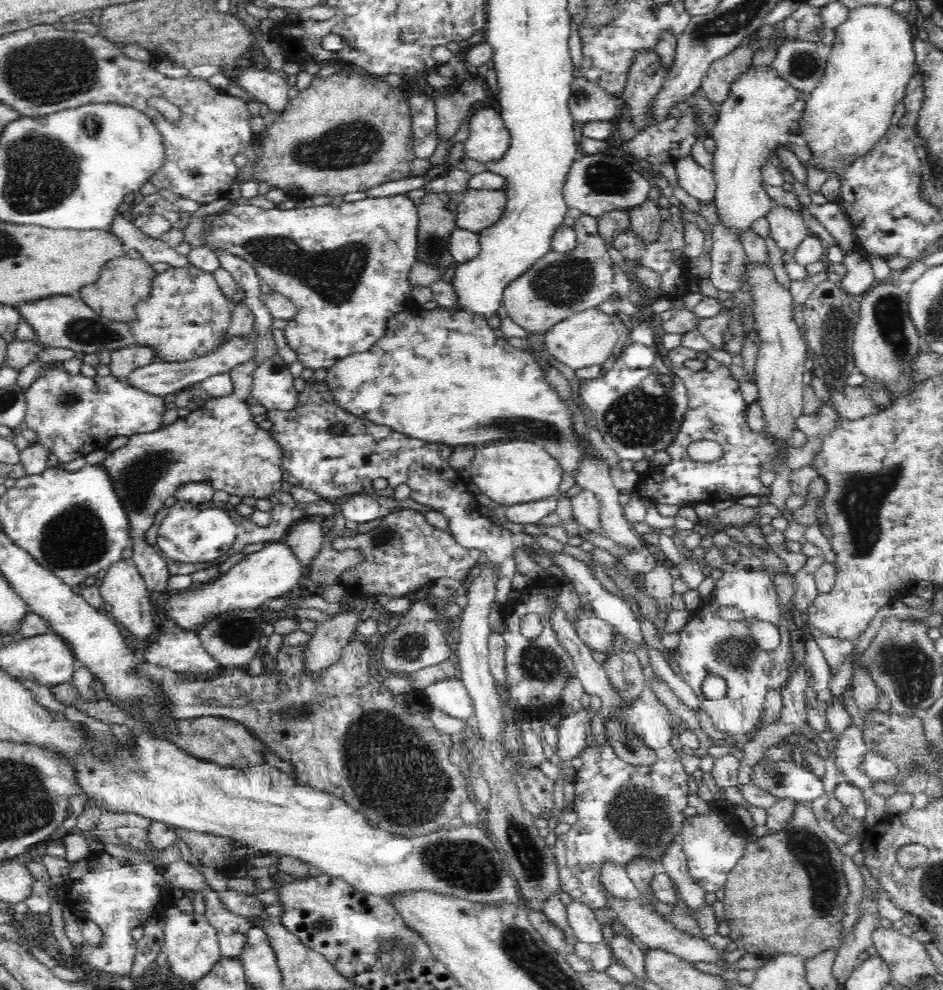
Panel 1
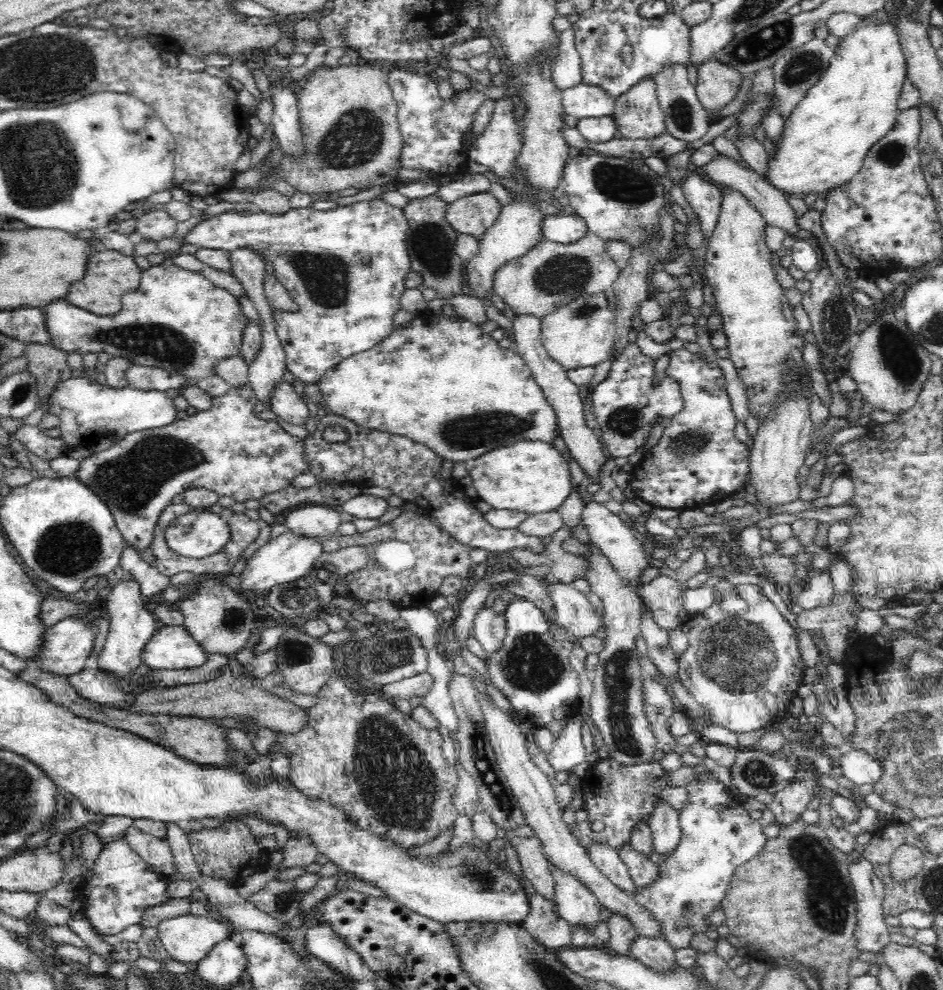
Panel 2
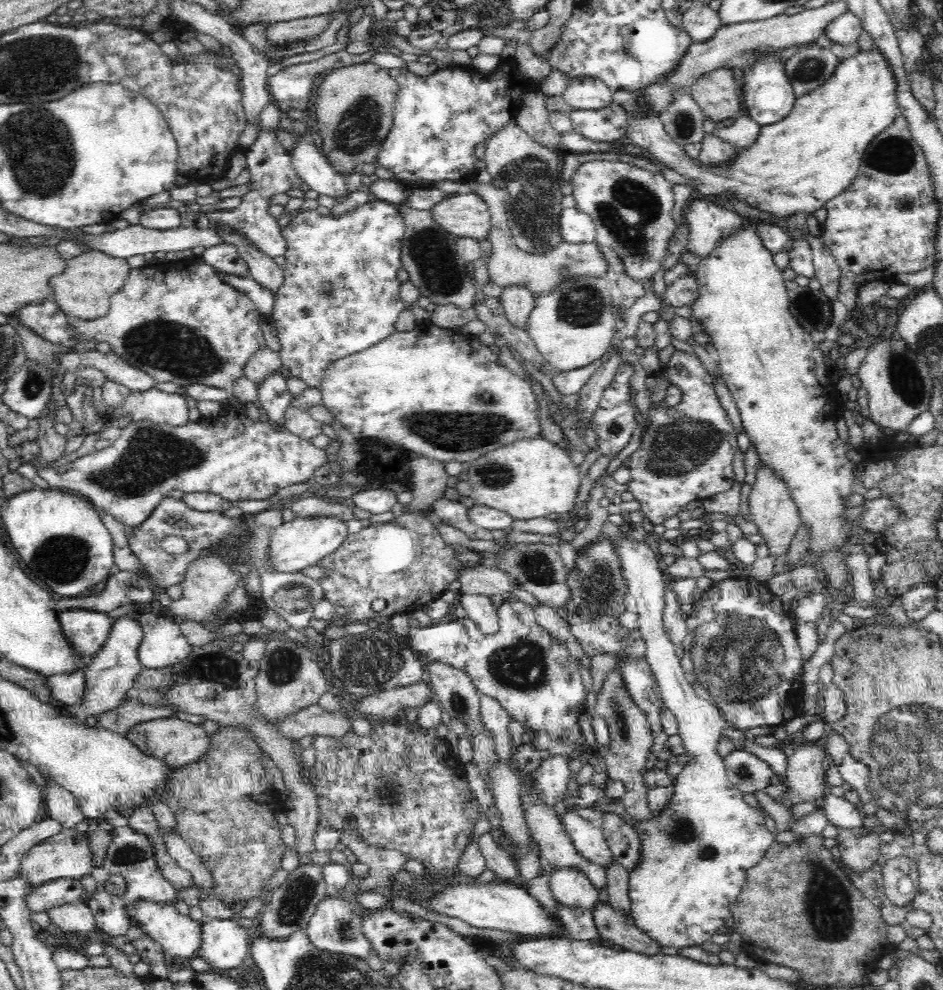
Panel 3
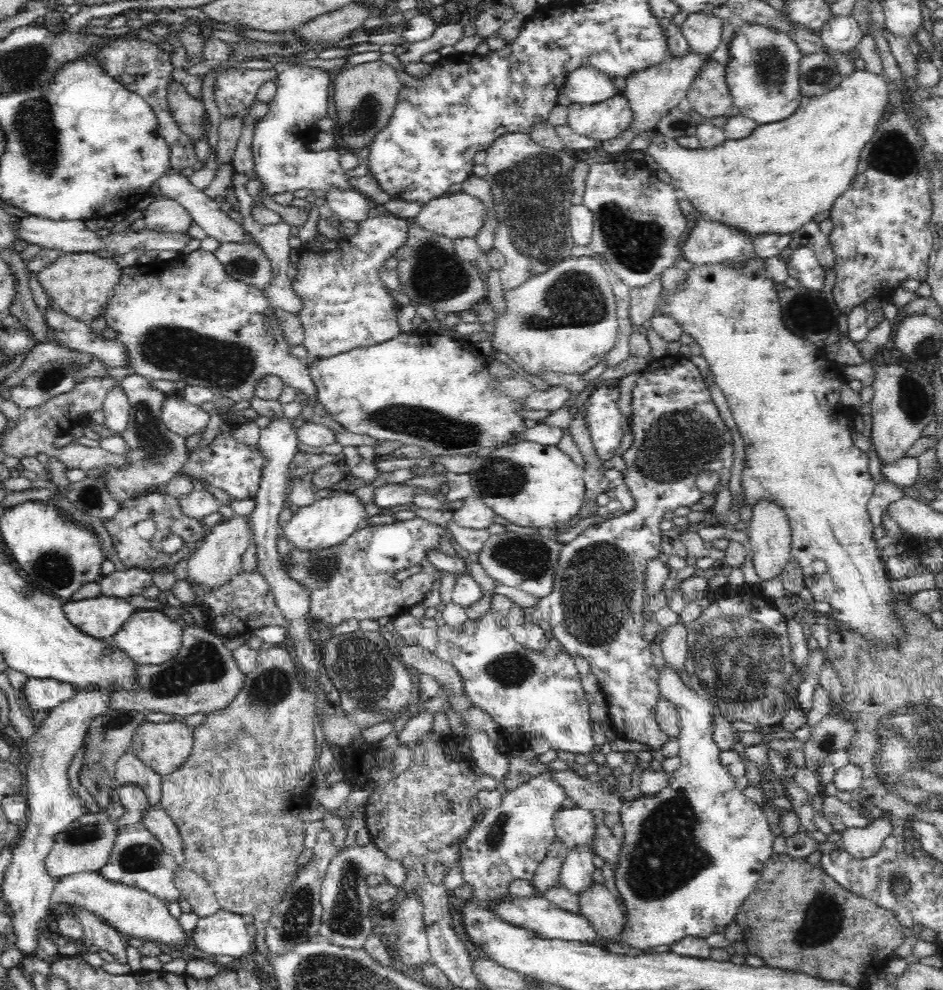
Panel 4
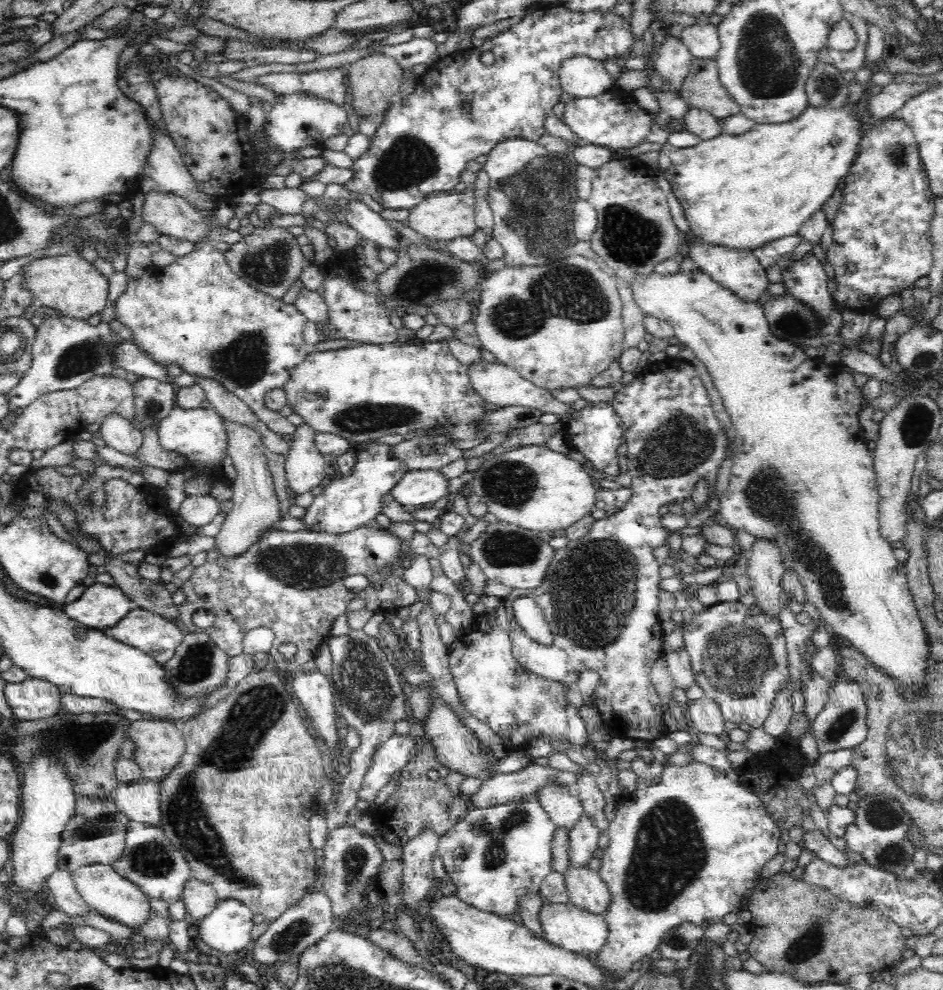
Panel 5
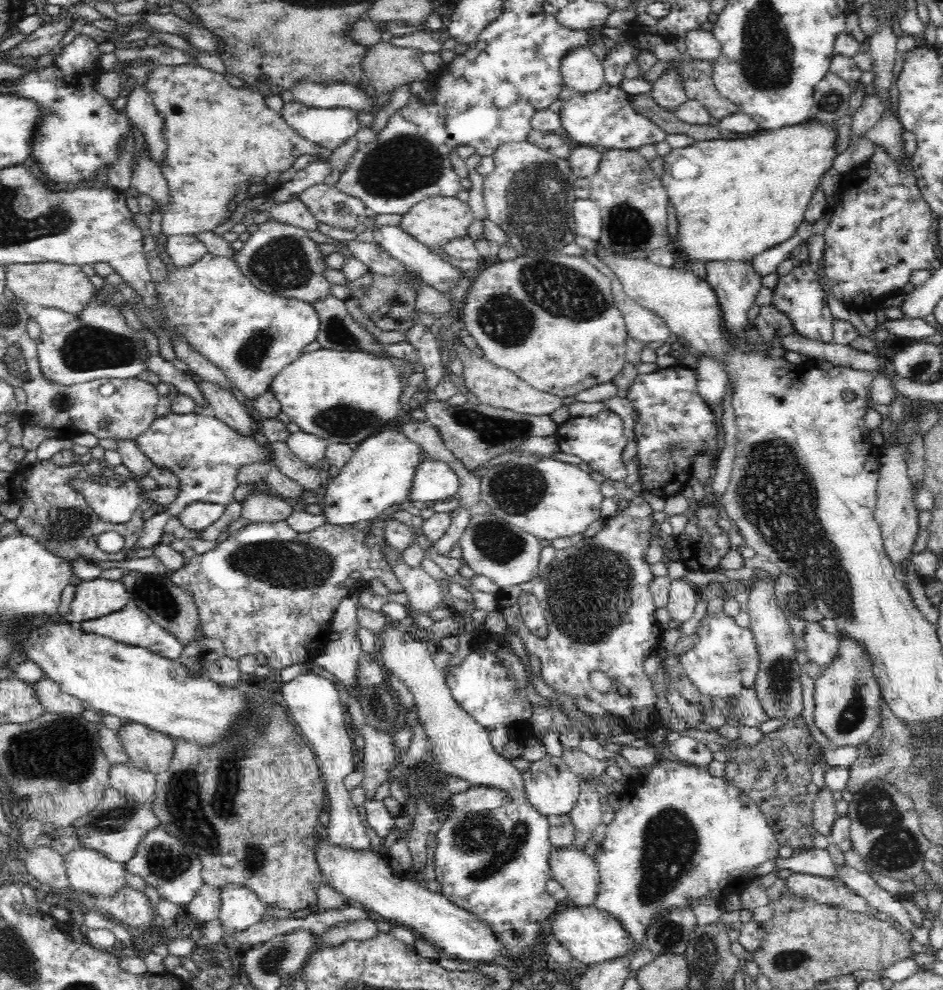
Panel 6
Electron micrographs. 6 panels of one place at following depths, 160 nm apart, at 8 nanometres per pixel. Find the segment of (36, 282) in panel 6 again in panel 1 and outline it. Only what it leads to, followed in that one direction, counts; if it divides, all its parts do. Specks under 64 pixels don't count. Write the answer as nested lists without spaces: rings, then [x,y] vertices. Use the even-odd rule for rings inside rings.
[[[124,256],[106,264],[98,282],[84,286],[78,298],[82,299],[93,312],[110,321],[133,325],[138,320],[138,305],[149,300],[150,294],[153,293],[153,280],[156,277],[152,265],[146,263],[146,260]]]

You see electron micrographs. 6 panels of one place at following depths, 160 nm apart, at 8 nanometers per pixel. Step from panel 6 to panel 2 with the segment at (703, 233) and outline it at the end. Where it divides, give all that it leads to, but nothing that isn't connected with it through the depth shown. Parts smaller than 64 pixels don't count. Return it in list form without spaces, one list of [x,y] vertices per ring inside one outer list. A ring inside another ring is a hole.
[[[858,22],[855,24],[855,30],[848,35],[844,35],[839,41],[838,49],[831,58],[827,69],[822,73],[818,82],[812,86],[812,88],[808,89],[806,96],[794,107],[790,116],[785,120],[781,140],[780,142],[775,142],[774,153],[768,155],[767,171],[763,174],[763,177],[784,194],[794,194],[794,196],[798,196],[798,198],[804,198],[806,194],[812,194],[812,196],[817,196],[817,198],[825,199],[828,191],[858,174],[858,171],[862,168],[866,154],[869,153],[869,150],[878,140],[885,137],[886,134],[892,130],[894,123],[897,121],[898,113],[901,111],[898,108],[897,102],[901,88],[903,87],[903,82],[907,77],[907,64],[905,61],[905,52],[902,51],[901,40],[899,39],[897,30],[892,28],[892,24],[888,24],[888,22],[886,22],[886,24]],[[653,77],[642,78],[615,99],[613,117],[618,136],[622,138],[651,138],[665,130],[665,116],[657,99]]]

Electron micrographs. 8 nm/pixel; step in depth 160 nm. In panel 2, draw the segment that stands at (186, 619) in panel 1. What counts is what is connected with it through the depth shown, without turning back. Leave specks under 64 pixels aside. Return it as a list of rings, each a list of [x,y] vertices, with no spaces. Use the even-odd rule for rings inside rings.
[[[288,530],[280,536],[271,538],[263,544],[249,559],[243,573],[237,574],[240,588],[256,590],[260,594],[268,594],[276,585],[295,585],[312,568],[314,560],[324,552],[324,539],[312,539],[294,535]]]

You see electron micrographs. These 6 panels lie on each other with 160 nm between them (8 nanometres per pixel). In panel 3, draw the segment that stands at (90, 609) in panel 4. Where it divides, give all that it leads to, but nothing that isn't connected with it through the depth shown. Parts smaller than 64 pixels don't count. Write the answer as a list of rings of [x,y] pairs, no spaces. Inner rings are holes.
[[[66,609],[58,613],[58,622],[63,638],[67,640],[75,656],[92,658],[110,634],[114,618],[107,612]]]

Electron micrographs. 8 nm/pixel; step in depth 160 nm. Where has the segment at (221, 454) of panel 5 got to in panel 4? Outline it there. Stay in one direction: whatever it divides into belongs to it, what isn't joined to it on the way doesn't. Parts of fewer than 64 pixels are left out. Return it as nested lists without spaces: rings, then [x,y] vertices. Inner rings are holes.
[[[167,398],[162,402],[162,420],[170,432],[178,435],[200,437],[206,430],[212,414],[206,409],[179,398]]]

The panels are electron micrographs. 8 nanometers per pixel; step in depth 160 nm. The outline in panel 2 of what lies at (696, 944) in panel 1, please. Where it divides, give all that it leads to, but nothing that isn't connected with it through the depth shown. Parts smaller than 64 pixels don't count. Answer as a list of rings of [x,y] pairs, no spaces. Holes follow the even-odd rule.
[[[476,689],[476,699],[478,706],[482,709],[484,725],[487,734],[490,736],[497,760],[508,780],[514,797],[518,799],[518,807],[524,813],[525,824],[533,830],[535,837],[543,842],[543,853],[552,865],[579,879],[584,883],[595,897],[598,897],[600,904],[607,910],[611,910],[617,916],[624,916],[630,920],[631,928],[634,928],[636,934],[642,937],[659,938],[665,940],[666,934],[662,933],[664,925],[658,921],[652,911],[646,906],[642,906],[632,894],[619,889],[614,883],[607,881],[602,872],[594,865],[589,858],[586,849],[578,844],[574,836],[570,834],[570,827],[562,818],[564,810],[558,807],[555,800],[553,784],[548,781],[548,776],[532,763],[527,750],[525,736],[520,731],[519,726],[513,723],[508,714],[494,704],[489,694],[482,694]]]

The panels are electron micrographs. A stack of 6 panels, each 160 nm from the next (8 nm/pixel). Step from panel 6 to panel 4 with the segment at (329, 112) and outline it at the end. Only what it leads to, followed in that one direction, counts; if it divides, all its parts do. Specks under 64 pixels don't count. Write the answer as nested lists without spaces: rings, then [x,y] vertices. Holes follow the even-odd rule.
[[[280,61],[272,66],[276,69],[274,82],[277,91],[275,97],[268,102],[268,113],[256,120],[251,147],[255,162],[254,179],[263,184],[260,193],[271,197],[280,192],[294,192],[300,188],[328,192],[337,186],[344,190],[352,189],[376,205],[368,194],[349,184],[348,176],[340,162],[341,153],[336,148],[318,152],[306,149],[309,139],[321,131],[316,126],[316,120],[329,116],[326,110],[330,106],[329,84],[332,74],[321,68]]]

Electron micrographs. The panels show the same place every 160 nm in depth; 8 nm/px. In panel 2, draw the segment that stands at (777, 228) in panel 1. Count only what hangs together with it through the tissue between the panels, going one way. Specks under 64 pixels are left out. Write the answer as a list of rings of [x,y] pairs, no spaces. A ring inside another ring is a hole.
[[[719,153],[716,155],[708,164],[702,165],[702,172],[704,172],[704,176],[709,178],[716,185],[722,186],[724,183],[726,185],[732,185],[732,187],[736,187],[737,190],[742,191],[742,193],[746,194],[746,197],[750,199],[750,203],[757,207],[758,211],[761,211],[764,220],[766,220],[768,225],[774,225],[779,229],[786,231],[786,236],[791,236],[794,239],[798,240],[800,238],[812,238],[812,233],[805,229],[800,229],[798,225],[796,225],[796,213],[794,213],[794,209],[790,207],[788,204],[788,200],[783,192],[780,192],[774,185],[770,184],[760,173],[753,171],[750,167],[746,166],[741,160],[739,162],[730,160],[730,157],[726,157],[726,155]]]

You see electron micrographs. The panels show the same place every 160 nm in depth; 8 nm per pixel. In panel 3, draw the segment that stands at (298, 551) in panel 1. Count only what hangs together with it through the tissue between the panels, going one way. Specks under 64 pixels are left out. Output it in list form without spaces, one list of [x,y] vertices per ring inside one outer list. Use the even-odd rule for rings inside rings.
[[[302,494],[300,499],[292,502],[290,508],[298,518],[332,516],[345,521],[354,518],[350,505],[329,502],[326,498],[312,494]]]

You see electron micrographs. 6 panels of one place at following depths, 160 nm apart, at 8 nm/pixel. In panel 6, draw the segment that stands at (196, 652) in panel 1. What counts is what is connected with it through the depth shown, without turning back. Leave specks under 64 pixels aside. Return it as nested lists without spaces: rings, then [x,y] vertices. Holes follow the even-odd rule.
[[[132,599],[126,603],[124,609],[117,613],[97,618],[94,621],[82,621],[79,625],[82,630],[88,631],[90,634],[99,634],[128,646],[141,646],[151,650],[154,654],[159,654],[173,661],[177,660],[184,648],[184,645],[177,639],[177,635],[162,626],[158,626],[158,623],[154,622],[145,611],[140,610]]]

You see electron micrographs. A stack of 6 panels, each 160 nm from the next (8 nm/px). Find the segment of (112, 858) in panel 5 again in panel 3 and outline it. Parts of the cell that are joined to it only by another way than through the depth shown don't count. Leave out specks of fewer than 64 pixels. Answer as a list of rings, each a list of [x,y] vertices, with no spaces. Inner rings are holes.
[[[62,827],[60,832],[49,836],[24,854],[23,858],[20,859],[18,877],[23,878],[27,884],[38,887],[60,878],[76,877],[82,879],[82,877],[91,876],[95,867],[94,862],[92,862],[93,855],[90,853],[90,847],[88,847],[90,830],[92,829],[79,831],[76,827],[69,829]]]

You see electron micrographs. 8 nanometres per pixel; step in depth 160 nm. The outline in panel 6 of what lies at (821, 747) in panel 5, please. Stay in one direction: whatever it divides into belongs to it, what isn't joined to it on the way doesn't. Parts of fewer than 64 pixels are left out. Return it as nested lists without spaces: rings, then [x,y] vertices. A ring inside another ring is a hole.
[[[839,635],[839,649],[829,667],[822,667],[822,676],[815,680],[813,693],[816,728],[830,740],[831,748],[858,747],[878,731],[880,720],[878,703],[882,699],[878,679],[871,672],[871,664],[863,646]]]

